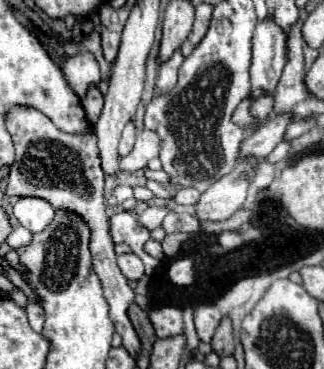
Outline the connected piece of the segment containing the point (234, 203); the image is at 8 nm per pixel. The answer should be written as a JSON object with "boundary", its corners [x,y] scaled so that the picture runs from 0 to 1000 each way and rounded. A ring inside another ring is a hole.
{"boundary":[[[744,434],[731,455],[670,488],[639,520],[620,526],[614,547],[602,553],[608,596],[701,596],[719,585],[762,537],[762,466],[787,450],[793,434]]]}

